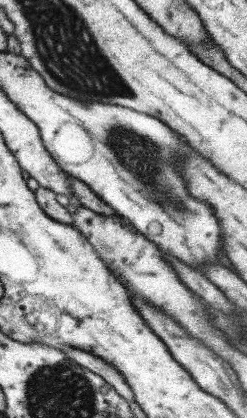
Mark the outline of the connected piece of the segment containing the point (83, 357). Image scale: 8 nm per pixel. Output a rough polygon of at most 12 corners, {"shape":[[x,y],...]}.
{"shape":[[64,345],[60,351],[100,375],[120,397],[134,401],[130,387],[112,365],[90,351]]}

